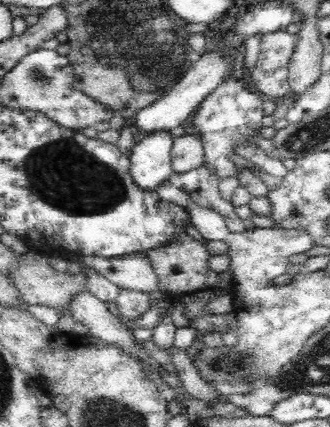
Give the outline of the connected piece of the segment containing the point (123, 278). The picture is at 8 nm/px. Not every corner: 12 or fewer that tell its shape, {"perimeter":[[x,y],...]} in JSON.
{"perimeter":[[145,252],[77,260],[118,288],[150,294],[159,289]]}

